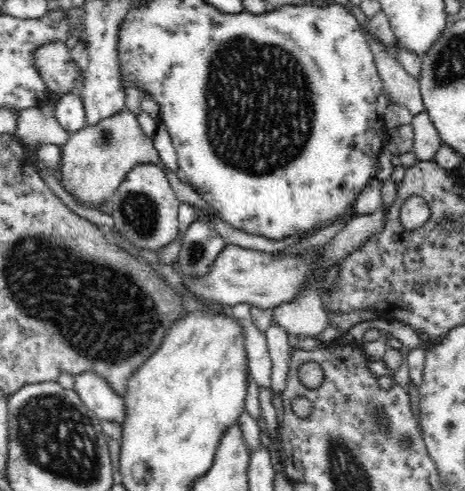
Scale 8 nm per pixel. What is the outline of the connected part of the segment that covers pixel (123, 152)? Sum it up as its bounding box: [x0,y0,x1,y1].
[61,108,211,209]

